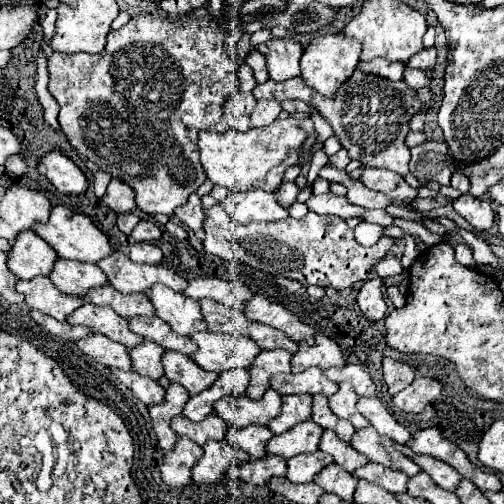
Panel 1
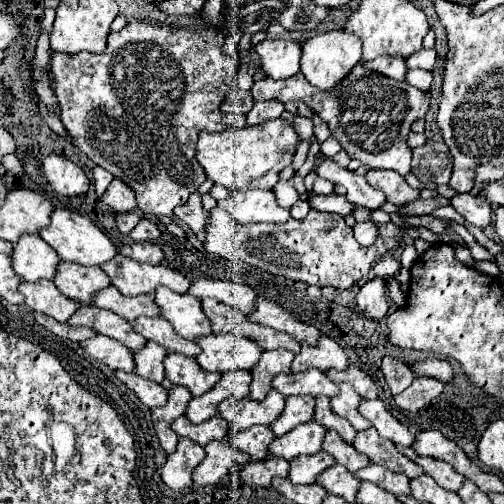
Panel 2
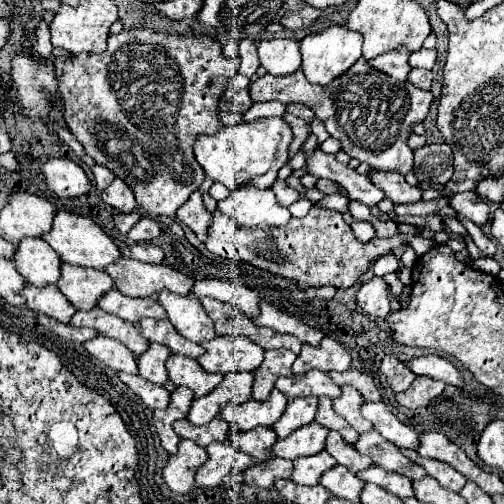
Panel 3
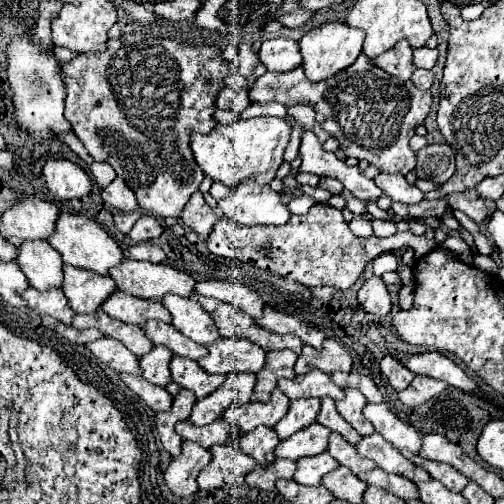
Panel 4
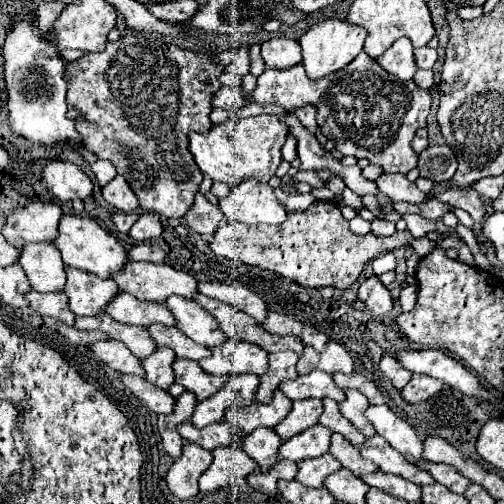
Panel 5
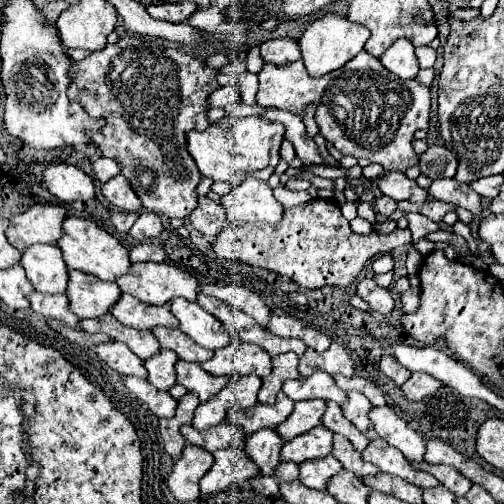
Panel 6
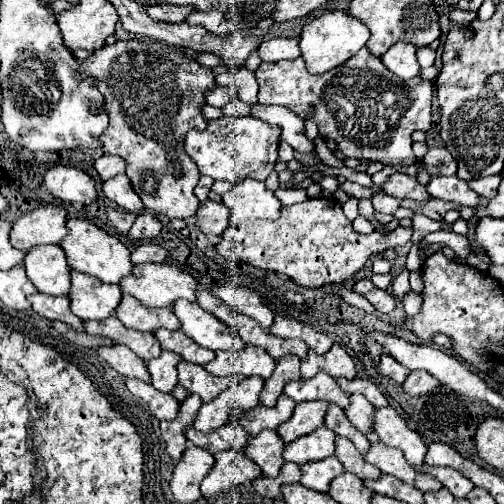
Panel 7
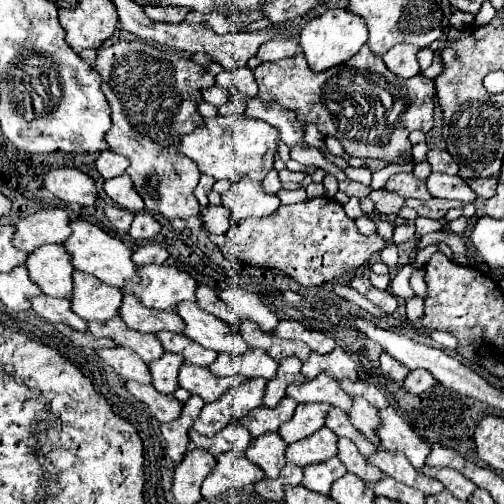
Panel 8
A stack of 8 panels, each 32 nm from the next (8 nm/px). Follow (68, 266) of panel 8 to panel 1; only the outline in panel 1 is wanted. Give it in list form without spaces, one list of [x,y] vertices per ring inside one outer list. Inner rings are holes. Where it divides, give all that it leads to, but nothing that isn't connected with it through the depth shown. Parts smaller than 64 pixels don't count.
[[[30,230],[20,232],[12,250],[8,252],[8,268],[22,280],[50,276],[56,260],[56,252]]]

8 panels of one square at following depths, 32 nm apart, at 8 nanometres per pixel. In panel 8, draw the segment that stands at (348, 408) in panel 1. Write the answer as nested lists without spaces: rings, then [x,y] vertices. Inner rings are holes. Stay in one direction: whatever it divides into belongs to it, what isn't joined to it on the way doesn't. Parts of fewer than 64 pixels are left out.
[[[354,398],[354,406],[352,406],[352,410],[350,410],[348,416],[350,416],[350,420],[352,420],[352,424],[354,424],[356,430],[360,430],[376,446],[380,444],[380,438],[378,438],[380,416],[378,416],[376,408],[372,408],[364,398]]]

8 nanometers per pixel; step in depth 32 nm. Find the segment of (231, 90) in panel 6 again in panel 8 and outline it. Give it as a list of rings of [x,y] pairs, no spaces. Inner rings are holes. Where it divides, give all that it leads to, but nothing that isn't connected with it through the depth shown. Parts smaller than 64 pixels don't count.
[[[210,86],[210,88],[204,88],[202,100],[206,100],[212,106],[222,106],[230,100],[230,92],[226,88],[220,88],[220,86]]]

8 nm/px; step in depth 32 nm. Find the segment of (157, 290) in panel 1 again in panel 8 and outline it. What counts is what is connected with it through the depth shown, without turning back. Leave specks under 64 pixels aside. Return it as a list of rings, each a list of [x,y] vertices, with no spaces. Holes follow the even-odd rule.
[[[182,302],[178,304],[176,312],[186,322],[184,334],[204,348],[230,354],[240,354],[248,350],[248,344],[242,340],[242,336],[238,336],[234,326],[204,312],[196,302]]]

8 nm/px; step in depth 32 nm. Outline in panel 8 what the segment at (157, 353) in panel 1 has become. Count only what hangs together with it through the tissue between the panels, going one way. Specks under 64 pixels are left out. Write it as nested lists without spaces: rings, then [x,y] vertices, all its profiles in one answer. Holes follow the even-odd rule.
[[[166,352],[160,360],[154,360],[148,368],[152,372],[152,386],[162,394],[174,394],[178,388],[178,370],[184,362],[184,356],[176,356],[172,352]]]

